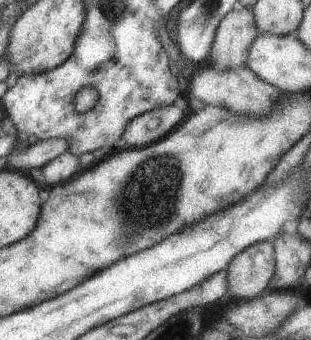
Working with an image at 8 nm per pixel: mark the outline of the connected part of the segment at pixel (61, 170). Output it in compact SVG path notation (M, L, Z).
M70 150L61 153L56 159L49 161L36 174L41 183L49 183L57 186L72 179L80 171L84 170L80 164L80 158Z

